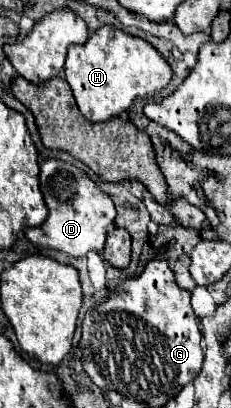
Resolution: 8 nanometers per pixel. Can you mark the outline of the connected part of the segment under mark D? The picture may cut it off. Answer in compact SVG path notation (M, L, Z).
M56 158L40 162L40 190L50 214L40 228L26 228L26 238L36 246L64 250L70 256L86 256L90 250L102 252L108 224L112 224L116 218L116 208L112 200L102 194L100 188L76 166L64 164Z

